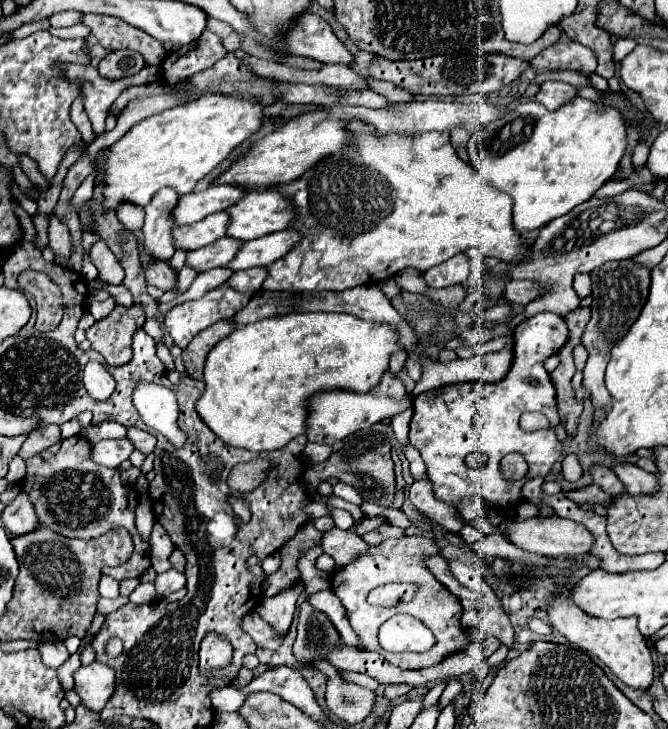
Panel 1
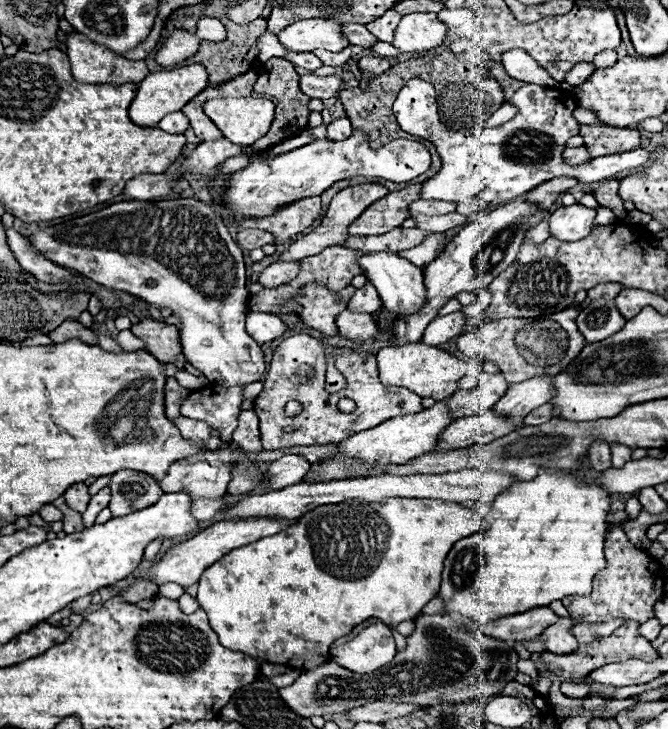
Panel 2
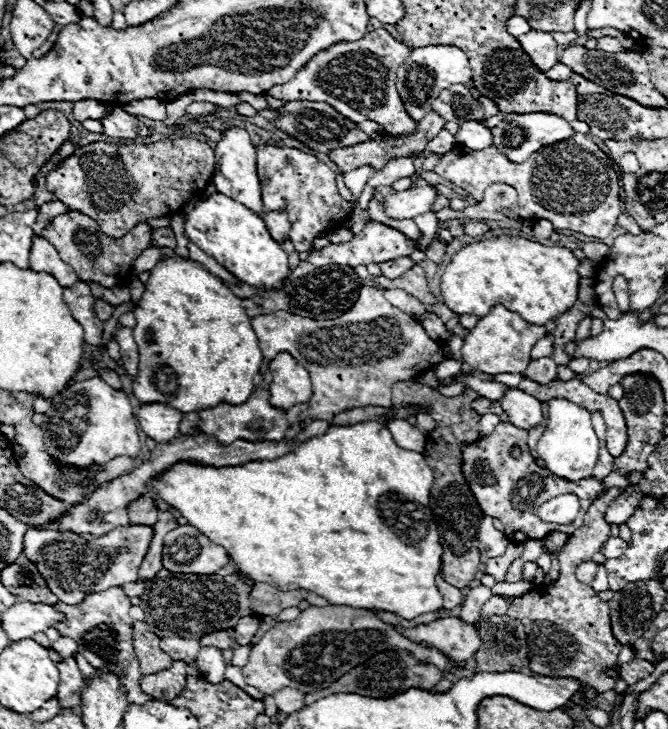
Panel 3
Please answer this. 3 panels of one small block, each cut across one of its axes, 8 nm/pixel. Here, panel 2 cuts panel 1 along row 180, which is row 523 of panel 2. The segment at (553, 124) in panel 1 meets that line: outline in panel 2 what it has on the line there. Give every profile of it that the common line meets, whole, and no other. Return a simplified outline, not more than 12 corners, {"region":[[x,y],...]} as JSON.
{"region":[[540,470],[458,540],[438,596],[478,624],[590,592],[610,494]]}

